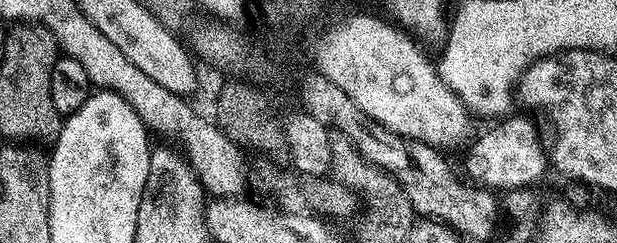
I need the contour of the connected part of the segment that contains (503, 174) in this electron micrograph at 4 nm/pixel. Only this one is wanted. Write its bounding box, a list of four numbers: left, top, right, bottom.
[469,115,548,190]

